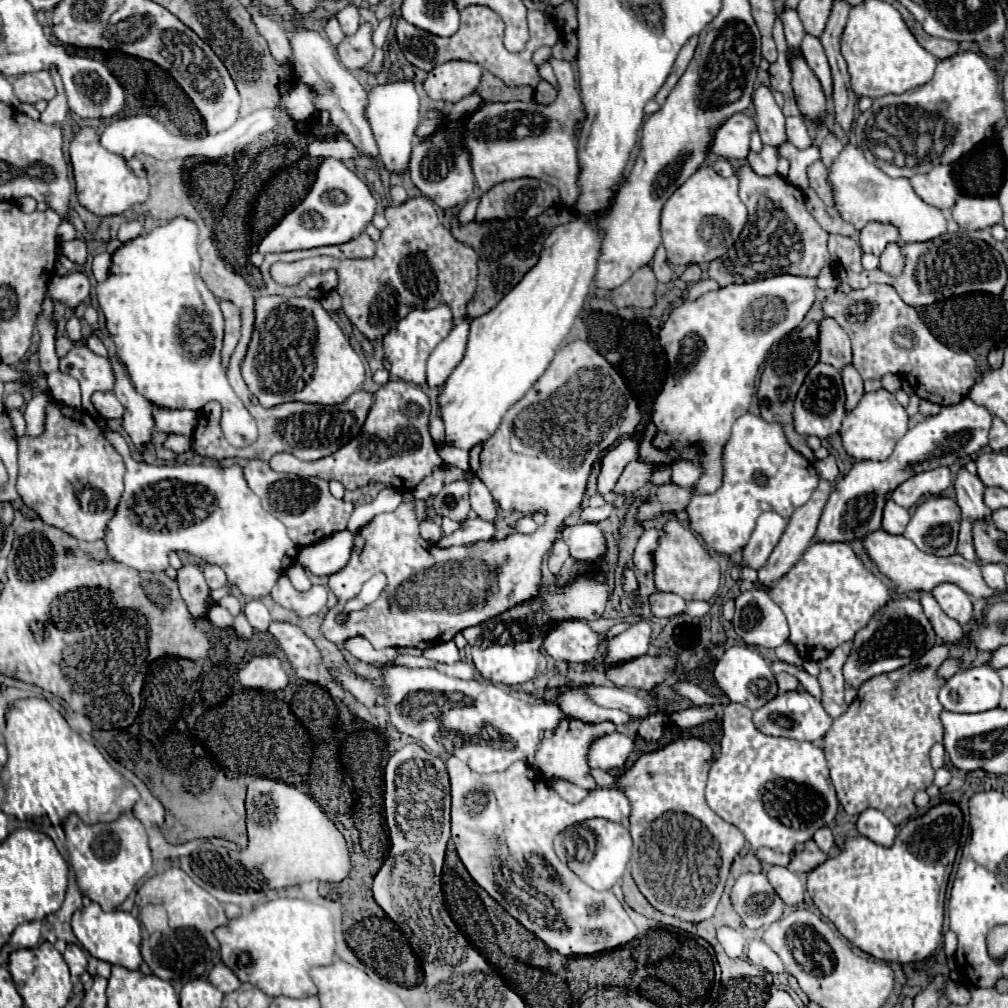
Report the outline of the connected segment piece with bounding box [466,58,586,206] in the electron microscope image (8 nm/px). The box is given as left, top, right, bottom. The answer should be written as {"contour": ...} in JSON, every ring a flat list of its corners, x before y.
{"contour":[[550,60,560,84,558,98,548,104,484,104,466,122,466,146,472,156,472,170,478,186,486,192,498,182,514,180,522,176,544,180,560,190,560,200,566,206,574,206,580,196,578,188,578,126,584,122,584,106,578,90,574,88,572,64,566,60]]}

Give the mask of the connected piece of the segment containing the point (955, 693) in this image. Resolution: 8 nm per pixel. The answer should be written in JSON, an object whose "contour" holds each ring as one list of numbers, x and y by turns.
{"contour":[[966,668,956,672,940,690,940,702,950,712,984,712,1000,704,1000,676,988,668]]}

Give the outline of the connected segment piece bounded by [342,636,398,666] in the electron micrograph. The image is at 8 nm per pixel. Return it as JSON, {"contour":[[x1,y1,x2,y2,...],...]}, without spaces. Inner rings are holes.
{"contour":[[360,636,348,638,348,640,342,644,342,648,344,648,348,654,352,654,354,658,358,658,358,660,368,662,368,664,378,664,378,666,382,666,384,662,394,660,396,654,398,654,396,648,374,650,374,648,370,646,370,642,368,642,366,638,360,638]]}

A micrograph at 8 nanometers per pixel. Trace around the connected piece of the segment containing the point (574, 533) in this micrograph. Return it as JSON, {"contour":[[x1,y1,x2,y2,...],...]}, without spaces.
{"contour":[[596,524,566,526,570,554,582,560,596,560,606,550,606,536]]}

